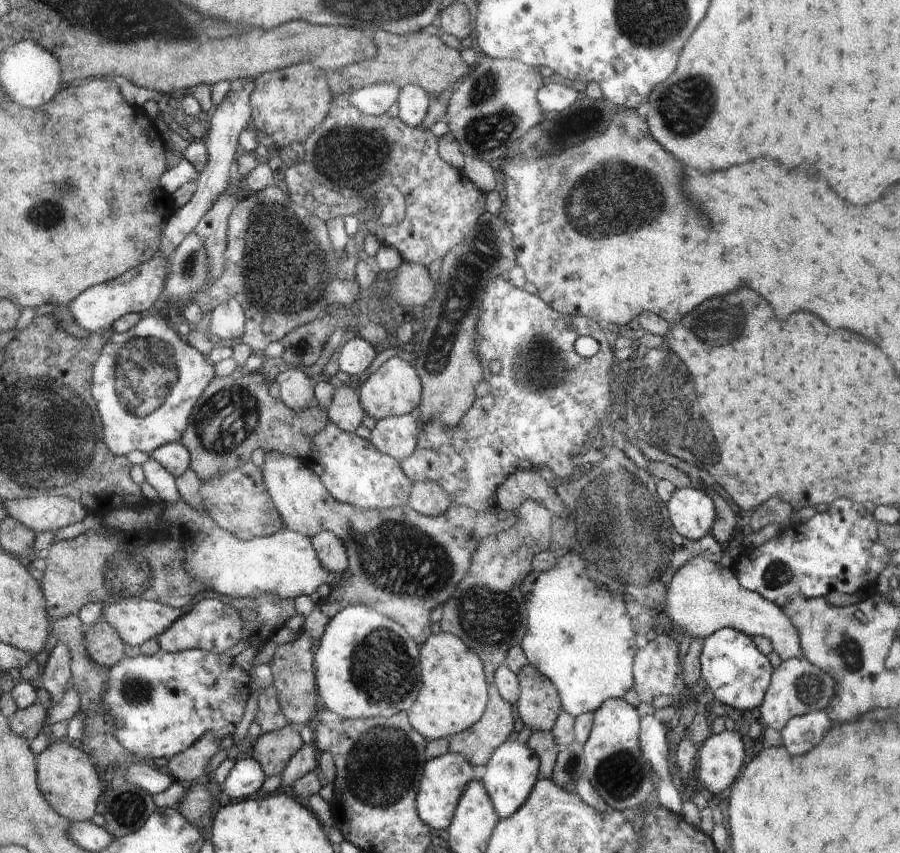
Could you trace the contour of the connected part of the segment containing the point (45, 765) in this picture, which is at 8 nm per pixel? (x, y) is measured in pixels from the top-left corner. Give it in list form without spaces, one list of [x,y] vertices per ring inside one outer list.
[[[55,739],[38,757],[39,781],[44,794],[56,811],[74,823],[91,821],[98,814],[98,804],[104,794],[100,772],[90,759],[86,750],[76,748],[64,739]]]

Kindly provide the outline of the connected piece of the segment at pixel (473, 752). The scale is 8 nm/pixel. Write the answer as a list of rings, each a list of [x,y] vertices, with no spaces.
[[[495,684],[488,686],[488,694],[490,694],[490,700],[488,700],[488,708],[486,712],[482,714],[482,718],[473,724],[470,728],[464,730],[463,733],[455,734],[449,738],[449,752],[463,754],[464,758],[471,762],[472,766],[487,765],[495,754],[495,750],[508,740],[510,732],[512,732],[512,722],[514,722],[514,716],[512,716],[512,706],[508,704],[507,699],[499,693]]]

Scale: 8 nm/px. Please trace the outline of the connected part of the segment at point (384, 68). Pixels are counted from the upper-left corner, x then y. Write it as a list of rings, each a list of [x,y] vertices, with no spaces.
[[[424,30],[409,35],[378,31],[372,40],[377,47],[374,58],[358,61],[338,70],[353,88],[378,83],[394,83],[399,87],[418,85],[430,96],[440,98],[440,92],[444,90],[444,82],[458,83],[468,72],[466,62],[455,48],[448,48],[438,35],[430,36],[430,33],[426,34]]]

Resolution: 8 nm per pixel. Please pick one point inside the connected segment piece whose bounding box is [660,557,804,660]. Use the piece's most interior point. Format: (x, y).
(704, 597)

